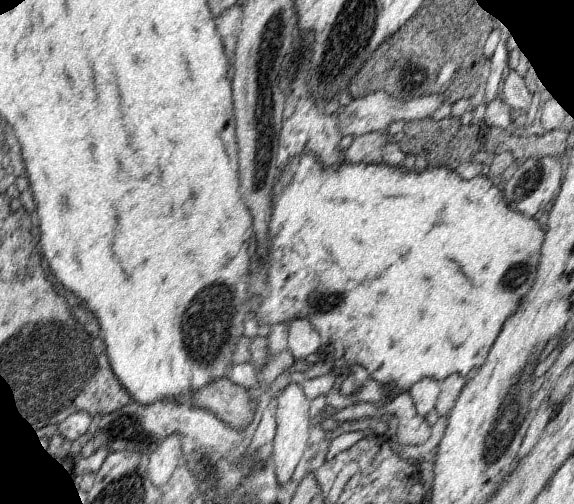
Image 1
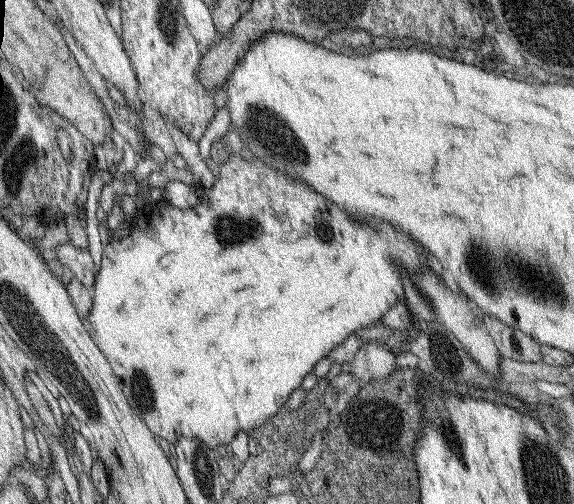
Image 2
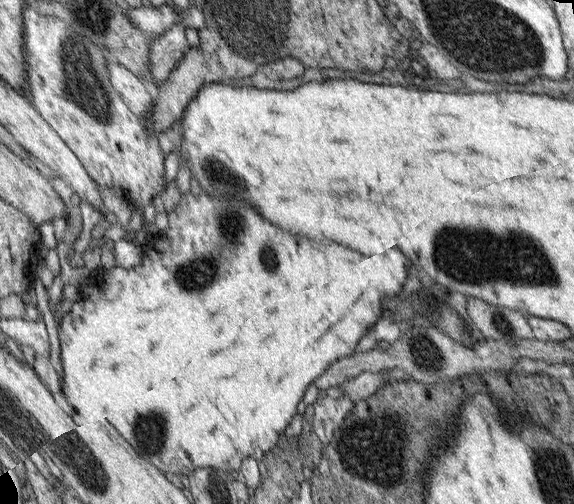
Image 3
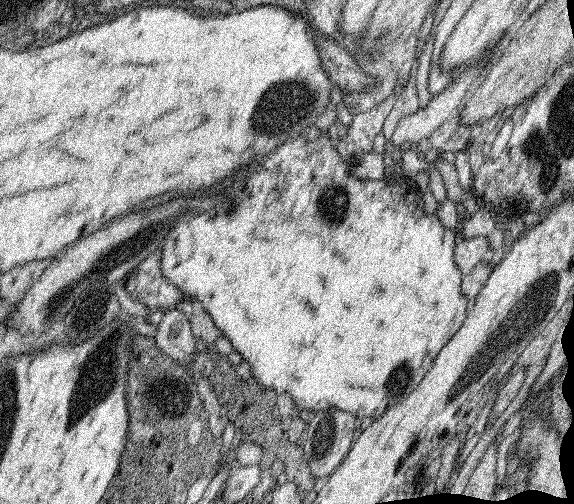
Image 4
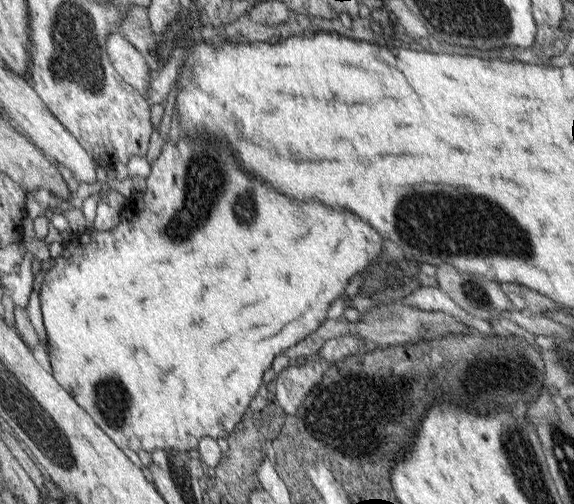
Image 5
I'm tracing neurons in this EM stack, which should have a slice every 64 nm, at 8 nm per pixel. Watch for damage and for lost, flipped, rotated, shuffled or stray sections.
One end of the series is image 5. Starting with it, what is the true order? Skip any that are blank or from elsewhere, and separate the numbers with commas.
5, 3, 2, 4, 1

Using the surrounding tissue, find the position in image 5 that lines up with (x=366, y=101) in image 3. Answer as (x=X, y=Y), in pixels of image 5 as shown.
(x=348, y=58)

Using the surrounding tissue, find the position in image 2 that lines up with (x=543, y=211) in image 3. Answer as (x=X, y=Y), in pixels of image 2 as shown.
(x=566, y=212)

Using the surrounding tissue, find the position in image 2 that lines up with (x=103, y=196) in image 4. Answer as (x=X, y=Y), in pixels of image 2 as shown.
(x=448, y=243)

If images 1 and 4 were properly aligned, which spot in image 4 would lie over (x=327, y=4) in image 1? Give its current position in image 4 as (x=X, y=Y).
(x=63, y=369)

